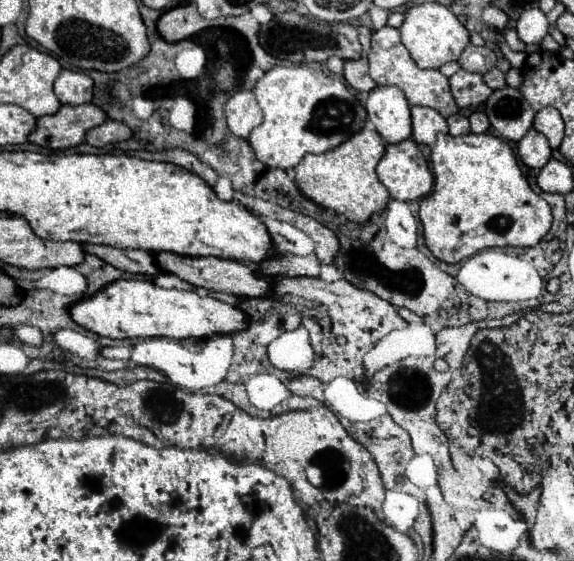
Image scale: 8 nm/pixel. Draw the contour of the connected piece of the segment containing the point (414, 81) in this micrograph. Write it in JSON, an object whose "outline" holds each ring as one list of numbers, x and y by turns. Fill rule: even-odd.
{"outline":[[383,26,381,30,373,32,371,50,369,50,369,74,379,86,397,86,397,88,401,88,411,106,421,104,421,106,435,108,443,118,449,118,459,110,455,100,453,100,453,94,449,90,449,80,439,70,421,70,413,62,407,48,401,44,397,28]]}

